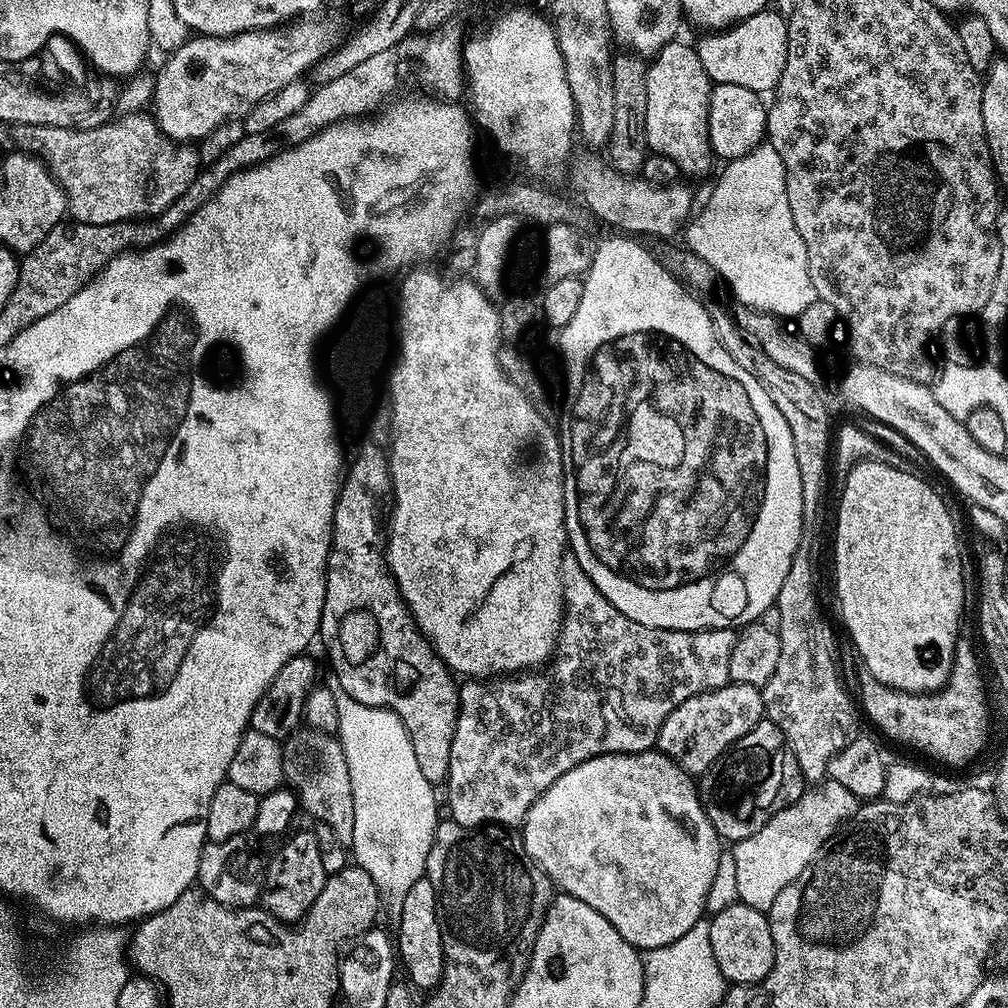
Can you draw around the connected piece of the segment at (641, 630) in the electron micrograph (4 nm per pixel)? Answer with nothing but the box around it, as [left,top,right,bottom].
[446,555,737,828]

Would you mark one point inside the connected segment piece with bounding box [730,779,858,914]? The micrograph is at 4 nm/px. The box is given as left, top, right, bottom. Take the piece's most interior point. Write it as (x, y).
(765, 863)

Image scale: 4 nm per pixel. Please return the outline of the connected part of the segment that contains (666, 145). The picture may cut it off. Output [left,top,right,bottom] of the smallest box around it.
[644,42,714,174]

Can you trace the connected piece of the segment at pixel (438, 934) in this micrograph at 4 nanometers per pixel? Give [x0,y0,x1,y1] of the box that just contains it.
[394,878,444,989]

